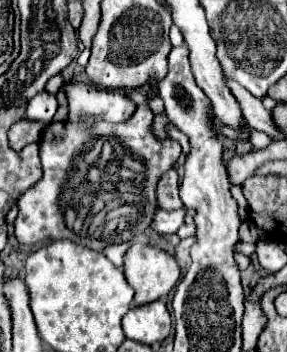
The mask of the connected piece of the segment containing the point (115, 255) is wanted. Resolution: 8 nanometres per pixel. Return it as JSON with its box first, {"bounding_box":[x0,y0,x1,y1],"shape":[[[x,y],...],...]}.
{"bounding_box":[102,242,130,268],"shape":[[[122,242],[122,244],[116,244],[116,246],[106,246],[102,254],[104,254],[114,266],[122,268],[122,258],[124,258],[128,246],[130,246],[130,242]]]}

